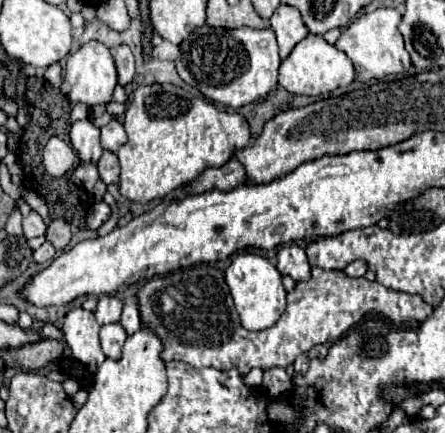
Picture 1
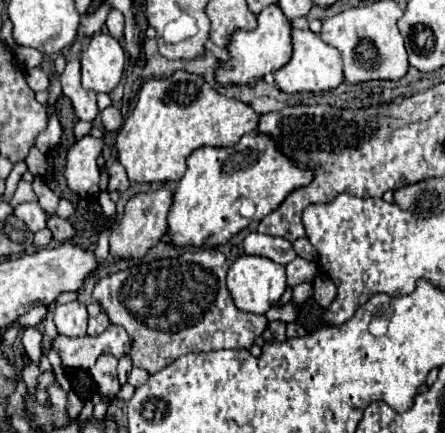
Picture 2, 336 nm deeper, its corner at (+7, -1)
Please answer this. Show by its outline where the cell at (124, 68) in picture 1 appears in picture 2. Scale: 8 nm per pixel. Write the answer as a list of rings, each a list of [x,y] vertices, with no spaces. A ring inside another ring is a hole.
[[[110,10],[108,12],[108,20],[106,20],[106,26],[108,26],[108,32],[110,36],[114,36],[116,40],[120,40],[124,36],[124,16],[120,10]]]

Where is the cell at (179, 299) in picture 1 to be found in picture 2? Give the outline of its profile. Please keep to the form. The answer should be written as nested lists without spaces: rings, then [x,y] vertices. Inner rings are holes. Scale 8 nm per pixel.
[[[188,248],[178,258],[162,258],[158,260],[162,266],[152,264],[138,264],[128,270],[116,272],[112,276],[102,278],[92,296],[100,302],[104,312],[108,314],[110,322],[116,326],[122,326],[130,336],[130,356],[136,368],[146,370],[148,374],[156,374],[170,362],[174,362],[178,356],[188,352],[210,352],[210,350],[222,350],[222,348],[250,348],[256,340],[256,336],[262,336],[262,332],[268,328],[266,316],[258,314],[244,314],[240,312],[232,296],[226,288],[226,256],[218,248]]]

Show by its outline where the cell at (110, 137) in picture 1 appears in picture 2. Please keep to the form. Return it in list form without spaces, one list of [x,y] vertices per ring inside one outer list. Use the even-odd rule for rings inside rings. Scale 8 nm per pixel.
[[[108,106],[106,110],[102,110],[102,112],[100,112],[100,120],[102,120],[102,126],[104,126],[106,130],[110,130],[110,132],[116,132],[116,130],[122,126],[122,122],[124,122],[120,110],[114,108],[114,106]]]

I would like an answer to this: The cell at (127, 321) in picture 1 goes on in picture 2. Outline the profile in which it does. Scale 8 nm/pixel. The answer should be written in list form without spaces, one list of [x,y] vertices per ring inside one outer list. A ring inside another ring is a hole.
[[[124,354],[120,360],[118,360],[118,380],[120,384],[126,384],[126,378],[128,378],[128,372],[132,370],[132,360],[130,360],[130,354]]]

